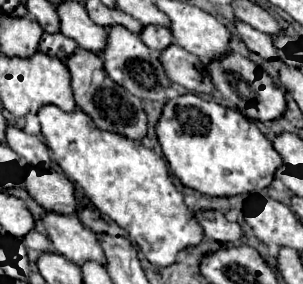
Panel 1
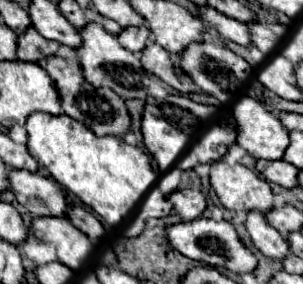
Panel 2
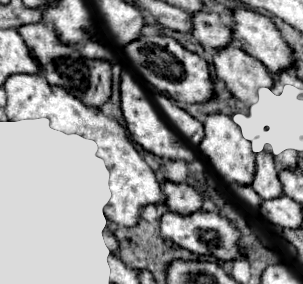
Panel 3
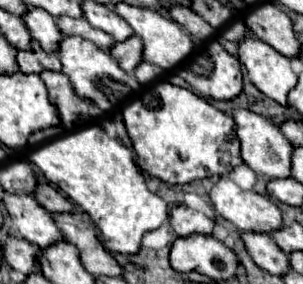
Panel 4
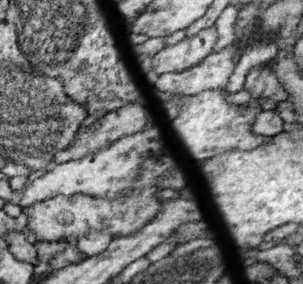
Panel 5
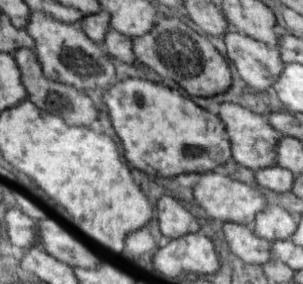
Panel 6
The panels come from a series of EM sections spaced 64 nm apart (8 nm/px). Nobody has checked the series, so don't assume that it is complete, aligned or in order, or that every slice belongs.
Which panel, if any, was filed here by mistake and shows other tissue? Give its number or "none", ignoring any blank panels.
5

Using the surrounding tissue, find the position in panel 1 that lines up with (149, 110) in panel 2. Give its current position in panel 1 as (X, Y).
(158, 107)

